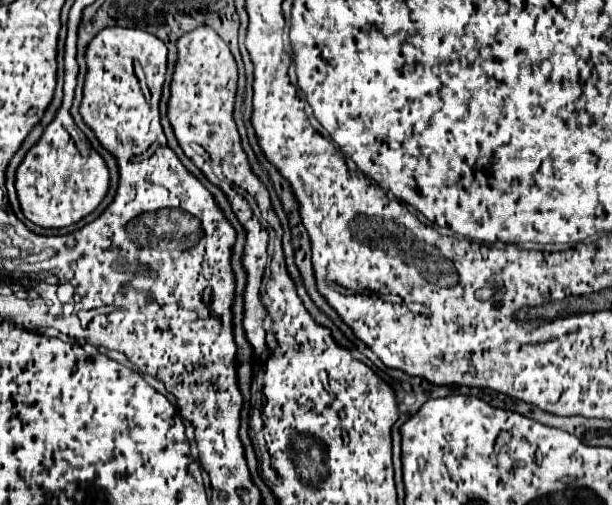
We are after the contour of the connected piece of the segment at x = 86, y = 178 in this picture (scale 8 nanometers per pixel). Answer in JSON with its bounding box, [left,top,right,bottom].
[17,41,109,229]

